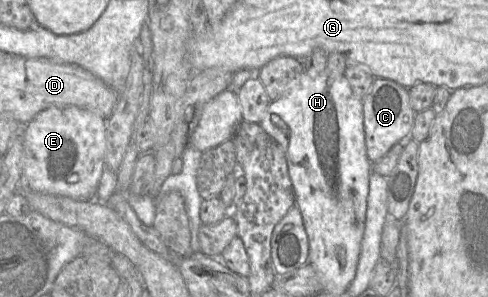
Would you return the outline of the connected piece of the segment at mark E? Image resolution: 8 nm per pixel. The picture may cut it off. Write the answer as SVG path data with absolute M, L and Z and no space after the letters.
M75 106L49 107L22 130L23 182L30 189L77 201L95 201L106 167L106 120Z

